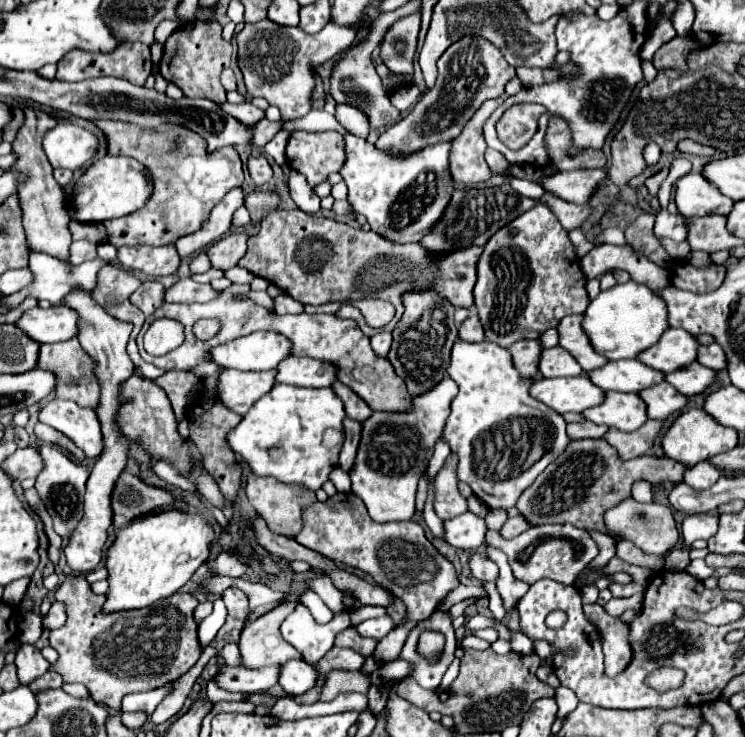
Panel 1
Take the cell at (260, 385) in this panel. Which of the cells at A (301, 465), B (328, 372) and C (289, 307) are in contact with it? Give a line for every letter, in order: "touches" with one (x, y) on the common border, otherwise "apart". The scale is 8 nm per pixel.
A: touches (259, 398)
B: touches (276, 376)
C: apart

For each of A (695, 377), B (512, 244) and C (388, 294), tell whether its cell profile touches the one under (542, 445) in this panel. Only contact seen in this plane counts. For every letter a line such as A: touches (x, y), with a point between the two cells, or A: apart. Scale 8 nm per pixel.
A: apart
B: touches (496, 343)
C: apart

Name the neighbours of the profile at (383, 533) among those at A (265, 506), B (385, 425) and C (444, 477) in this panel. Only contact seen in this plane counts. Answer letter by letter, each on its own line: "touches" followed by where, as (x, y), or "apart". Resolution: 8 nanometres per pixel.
A: touches (302, 518)
B: touches (369, 514)
C: apart

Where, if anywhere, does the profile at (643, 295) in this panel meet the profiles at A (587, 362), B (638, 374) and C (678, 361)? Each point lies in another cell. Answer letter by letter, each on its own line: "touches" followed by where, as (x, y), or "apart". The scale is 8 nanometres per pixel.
A: touches (591, 342)
B: touches (623, 359)
C: touches (653, 344)

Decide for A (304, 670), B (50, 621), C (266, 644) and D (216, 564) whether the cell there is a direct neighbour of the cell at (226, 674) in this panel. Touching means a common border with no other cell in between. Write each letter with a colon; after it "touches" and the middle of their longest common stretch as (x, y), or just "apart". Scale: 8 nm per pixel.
A: touches (278, 673)
B: apart
C: touches (259, 667)
D: apart

